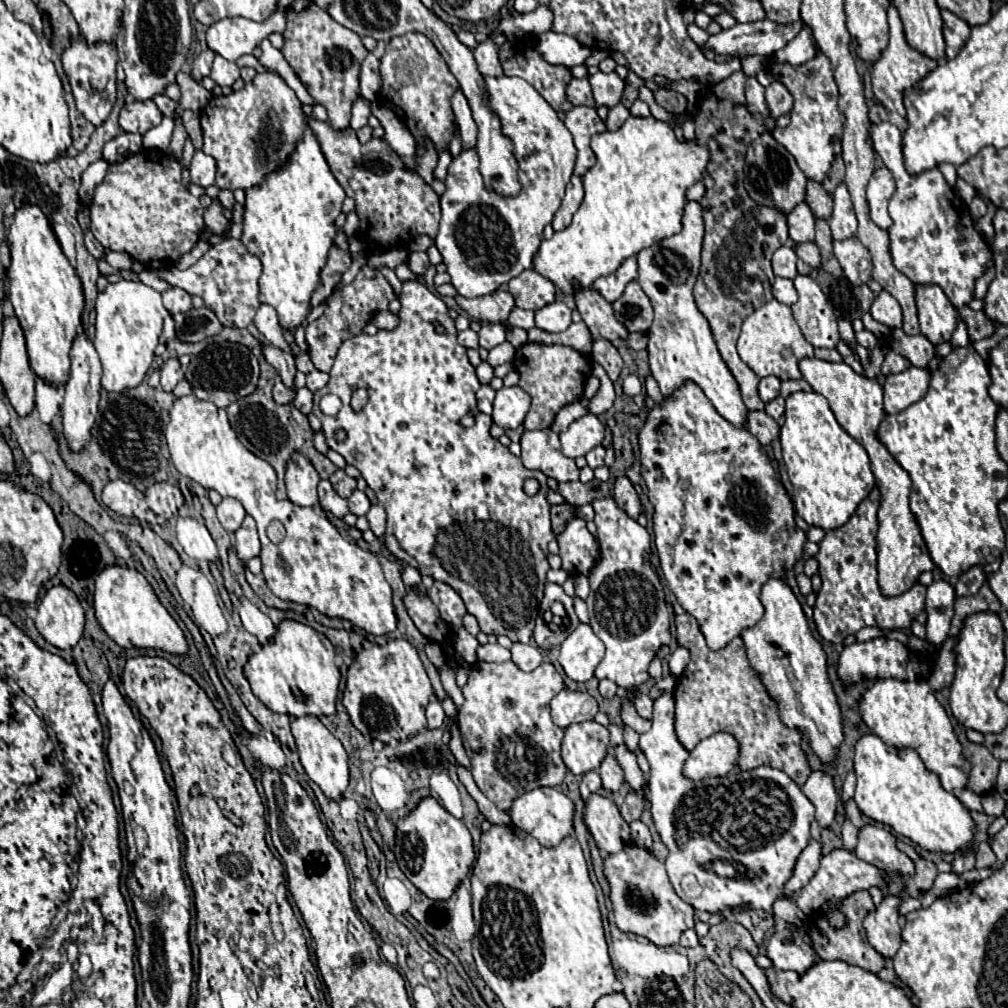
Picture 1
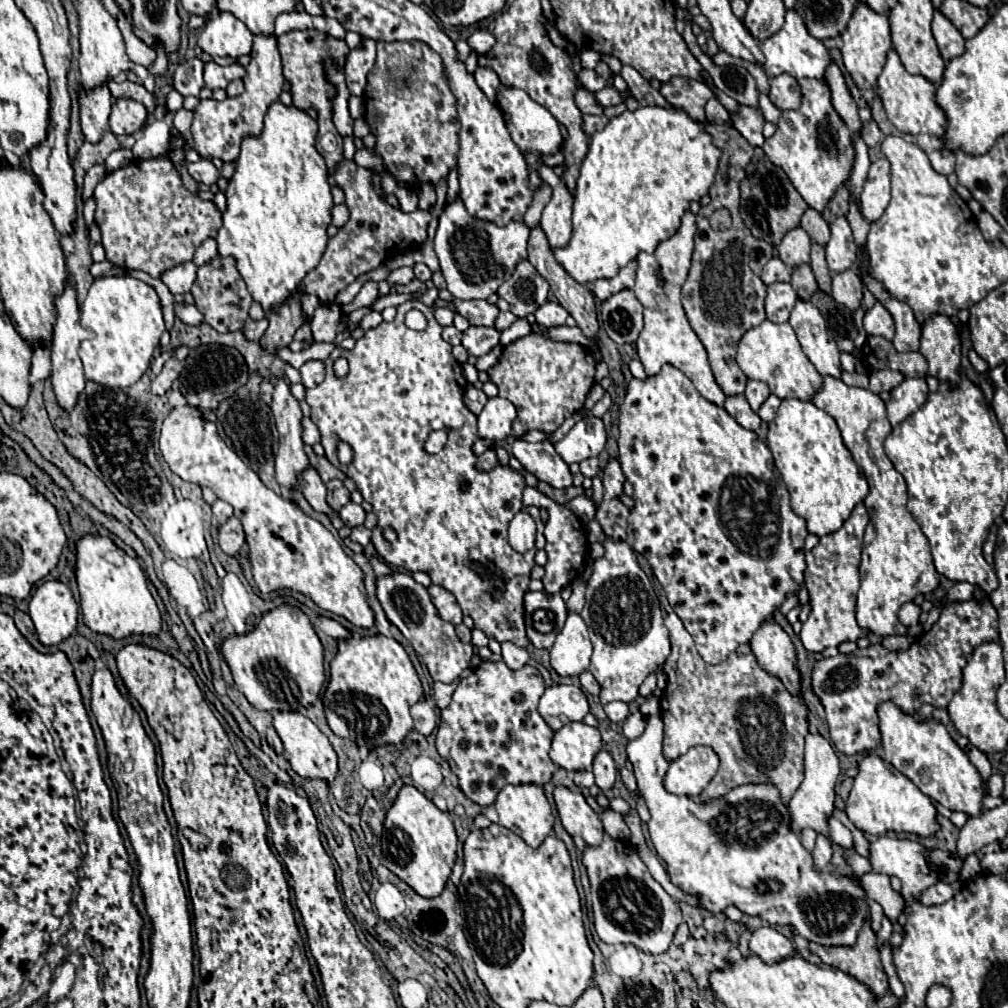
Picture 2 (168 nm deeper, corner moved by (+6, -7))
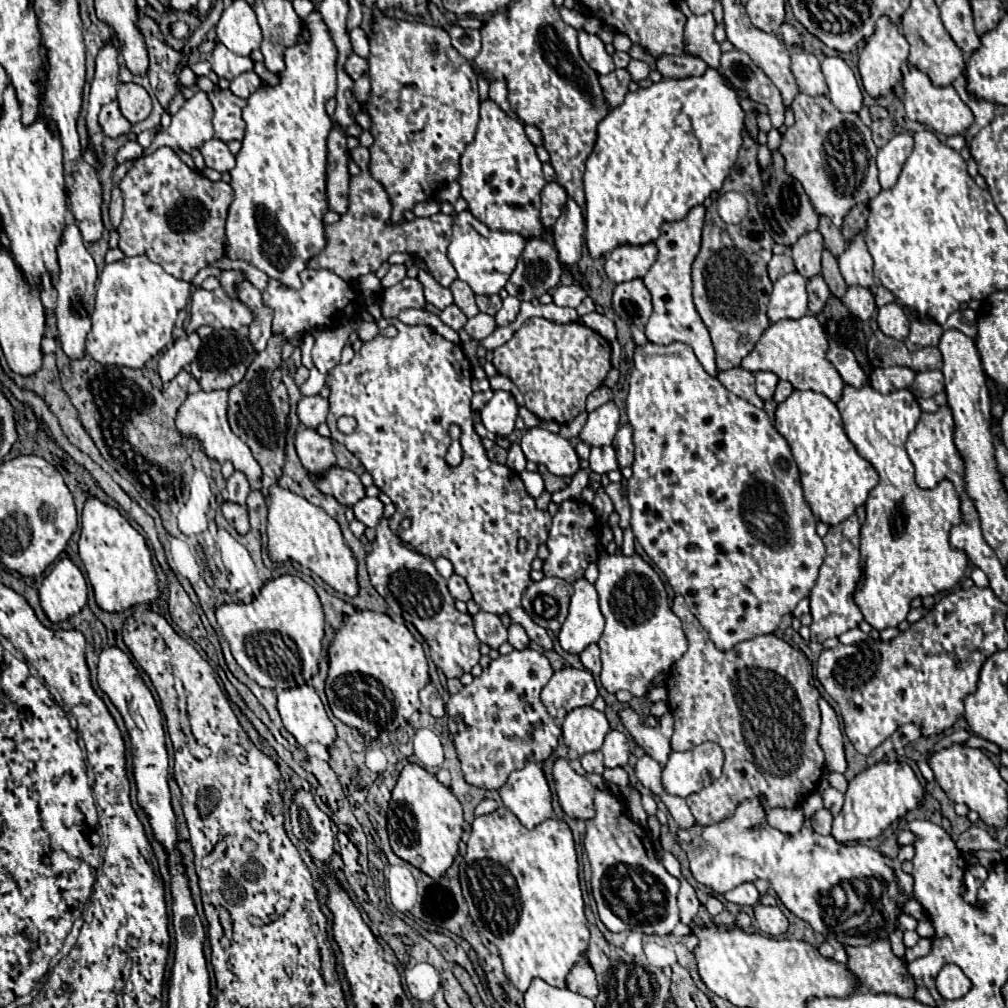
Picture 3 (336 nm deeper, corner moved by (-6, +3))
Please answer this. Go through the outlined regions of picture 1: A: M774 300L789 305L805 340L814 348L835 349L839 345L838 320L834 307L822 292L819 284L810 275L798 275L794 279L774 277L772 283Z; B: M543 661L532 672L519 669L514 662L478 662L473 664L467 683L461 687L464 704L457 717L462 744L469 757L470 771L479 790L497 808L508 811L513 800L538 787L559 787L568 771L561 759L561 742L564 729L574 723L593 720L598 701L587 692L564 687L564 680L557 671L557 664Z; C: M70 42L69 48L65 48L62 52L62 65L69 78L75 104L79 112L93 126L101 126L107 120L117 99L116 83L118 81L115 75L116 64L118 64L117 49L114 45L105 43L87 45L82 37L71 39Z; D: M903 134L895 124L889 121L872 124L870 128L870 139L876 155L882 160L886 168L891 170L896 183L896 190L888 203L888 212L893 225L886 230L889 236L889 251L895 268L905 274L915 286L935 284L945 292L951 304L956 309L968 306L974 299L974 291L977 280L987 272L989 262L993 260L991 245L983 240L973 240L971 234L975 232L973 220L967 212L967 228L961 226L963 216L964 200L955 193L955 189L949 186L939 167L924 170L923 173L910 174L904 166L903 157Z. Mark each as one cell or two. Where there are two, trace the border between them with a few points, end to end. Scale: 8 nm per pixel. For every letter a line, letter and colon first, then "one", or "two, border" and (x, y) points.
A: two, border (794, 279), (793, 285), (797, 292), (797, 299), (790, 307)
B: two, border (563, 686), (549, 702), (552, 721), (563, 729)
C: one
D: one

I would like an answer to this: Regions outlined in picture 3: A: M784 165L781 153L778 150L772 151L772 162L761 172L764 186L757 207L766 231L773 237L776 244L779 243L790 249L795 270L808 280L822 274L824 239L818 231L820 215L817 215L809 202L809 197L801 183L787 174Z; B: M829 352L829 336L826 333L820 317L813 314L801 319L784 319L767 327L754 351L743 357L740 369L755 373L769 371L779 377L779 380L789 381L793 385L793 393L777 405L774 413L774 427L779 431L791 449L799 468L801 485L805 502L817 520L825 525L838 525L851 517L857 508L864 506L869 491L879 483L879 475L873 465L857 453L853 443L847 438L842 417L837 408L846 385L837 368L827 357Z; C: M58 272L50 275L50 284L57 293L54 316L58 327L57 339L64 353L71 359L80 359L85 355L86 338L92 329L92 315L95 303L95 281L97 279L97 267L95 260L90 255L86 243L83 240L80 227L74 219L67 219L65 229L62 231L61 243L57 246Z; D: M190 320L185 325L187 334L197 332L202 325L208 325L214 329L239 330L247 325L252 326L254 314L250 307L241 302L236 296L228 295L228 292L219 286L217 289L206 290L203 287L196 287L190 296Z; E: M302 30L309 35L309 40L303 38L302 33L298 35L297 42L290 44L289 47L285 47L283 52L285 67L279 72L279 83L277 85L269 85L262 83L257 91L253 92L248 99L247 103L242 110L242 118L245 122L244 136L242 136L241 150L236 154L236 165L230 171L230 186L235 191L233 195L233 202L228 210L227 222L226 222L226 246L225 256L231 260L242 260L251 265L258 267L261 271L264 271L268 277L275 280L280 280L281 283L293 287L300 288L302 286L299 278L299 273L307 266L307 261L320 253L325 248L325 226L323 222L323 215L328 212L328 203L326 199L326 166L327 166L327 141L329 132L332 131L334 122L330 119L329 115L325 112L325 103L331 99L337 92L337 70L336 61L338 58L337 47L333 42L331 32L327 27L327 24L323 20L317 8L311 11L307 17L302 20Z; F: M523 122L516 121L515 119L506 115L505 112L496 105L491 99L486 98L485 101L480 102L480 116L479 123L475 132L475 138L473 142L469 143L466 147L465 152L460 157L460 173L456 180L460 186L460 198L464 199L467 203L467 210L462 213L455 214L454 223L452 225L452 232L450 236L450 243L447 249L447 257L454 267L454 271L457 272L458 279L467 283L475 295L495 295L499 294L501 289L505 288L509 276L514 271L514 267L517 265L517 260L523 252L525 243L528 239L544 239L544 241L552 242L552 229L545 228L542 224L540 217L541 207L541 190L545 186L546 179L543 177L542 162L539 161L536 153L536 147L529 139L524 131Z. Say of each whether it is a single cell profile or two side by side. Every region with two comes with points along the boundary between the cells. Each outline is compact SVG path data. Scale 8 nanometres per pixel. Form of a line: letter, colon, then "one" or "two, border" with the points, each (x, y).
A: two, border (817, 230), (805, 232), (789, 248)
B: two, border (794, 390), (810, 389), (821, 392), (835, 403)
C: one
D: one
E: one
F: two, border (468, 209), (475, 218), (493, 231), (516, 232), (526, 240)

